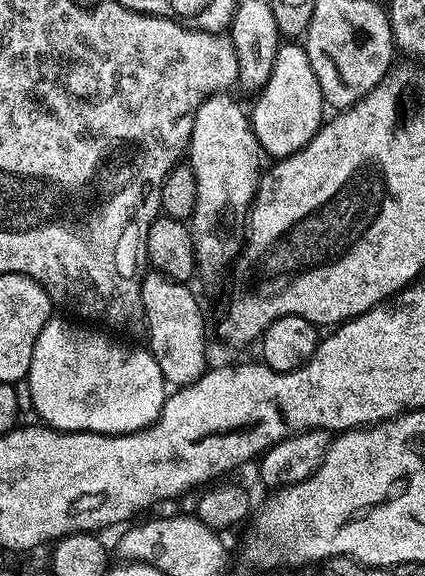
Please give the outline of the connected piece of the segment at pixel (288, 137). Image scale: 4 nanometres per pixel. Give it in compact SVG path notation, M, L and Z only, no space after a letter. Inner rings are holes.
M300 43L281 44L270 79L266 79L255 97L252 109L250 105L252 130L261 150L267 156L269 153L272 159L289 157L302 151L302 147L314 139L326 120L326 106L322 87L318 87L318 75L314 75L314 67L310 67L310 59Z

